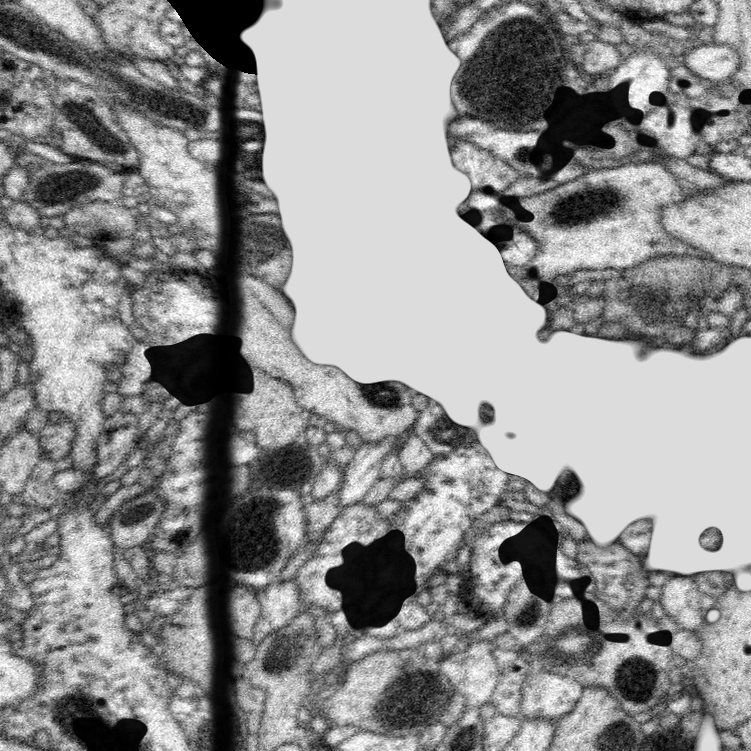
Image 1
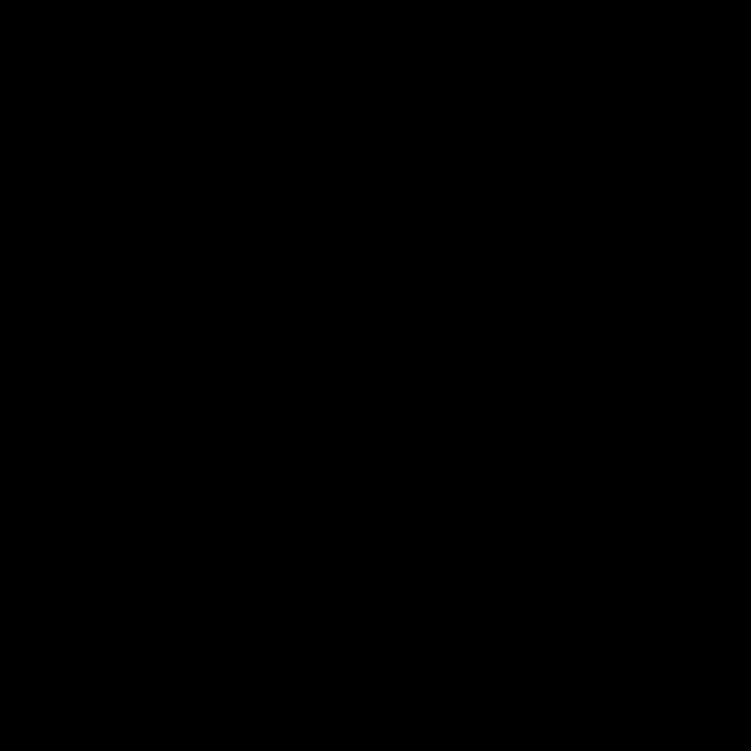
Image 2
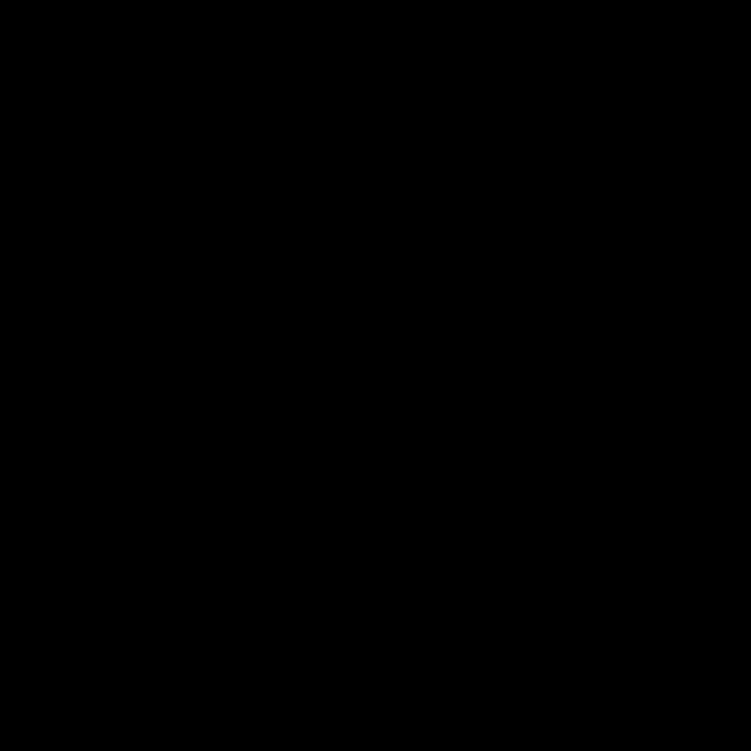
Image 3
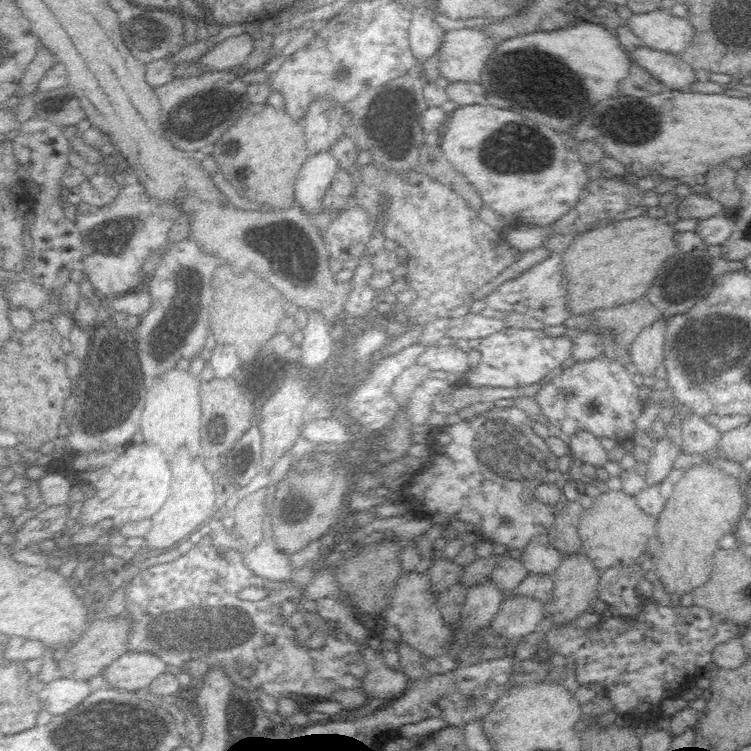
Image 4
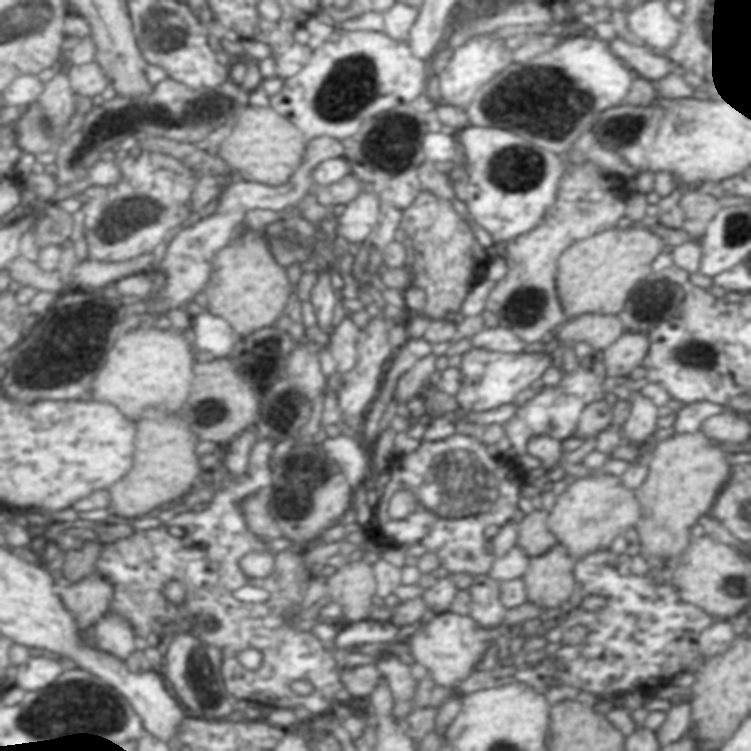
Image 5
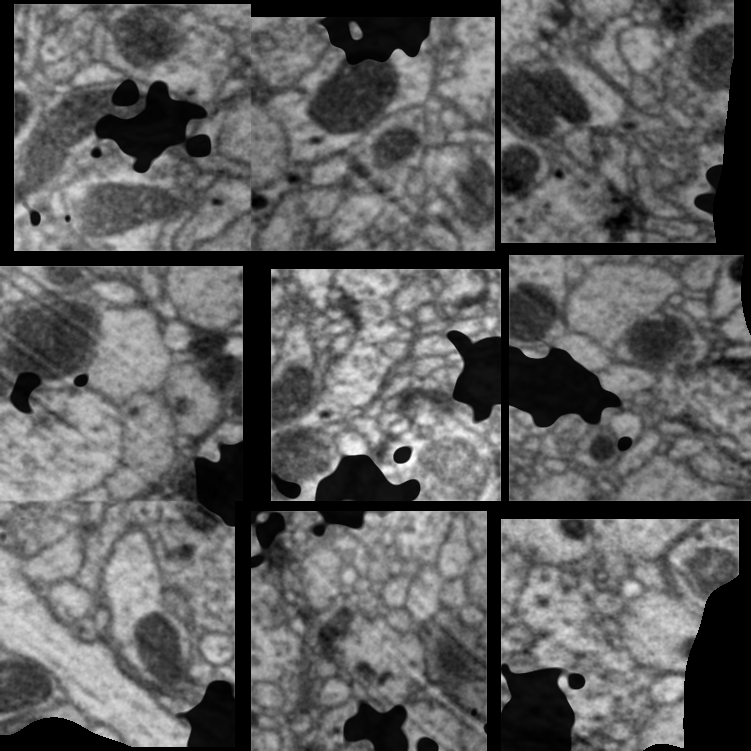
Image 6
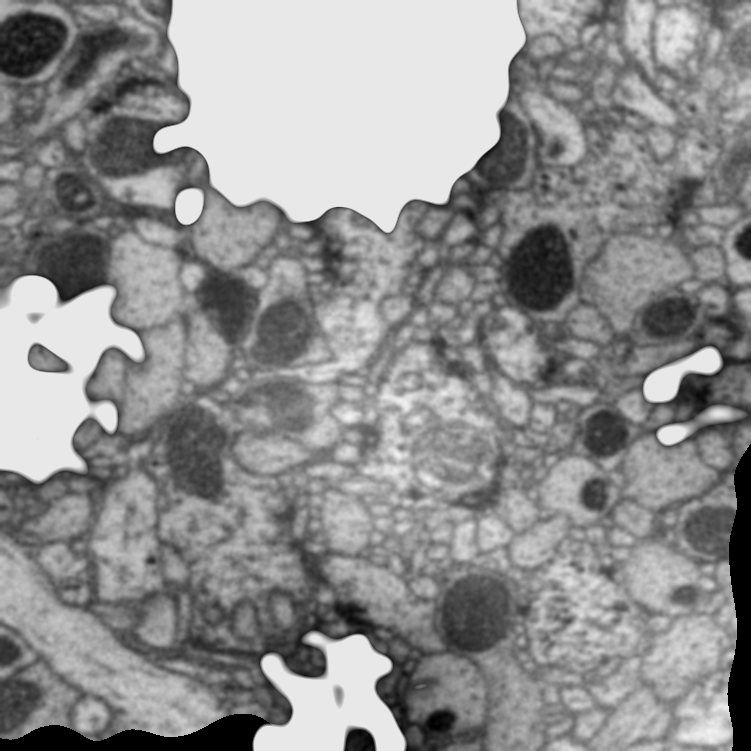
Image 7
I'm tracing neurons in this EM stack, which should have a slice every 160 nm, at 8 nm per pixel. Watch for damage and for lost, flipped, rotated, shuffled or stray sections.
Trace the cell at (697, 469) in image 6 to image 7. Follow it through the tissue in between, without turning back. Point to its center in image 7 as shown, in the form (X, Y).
(715, 449)

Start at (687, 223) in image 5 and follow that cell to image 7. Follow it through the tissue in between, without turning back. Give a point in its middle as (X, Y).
(710, 263)

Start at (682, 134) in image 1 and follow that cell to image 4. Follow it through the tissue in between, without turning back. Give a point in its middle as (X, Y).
(661, 30)

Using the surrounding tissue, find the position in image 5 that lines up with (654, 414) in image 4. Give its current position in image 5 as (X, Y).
(623, 415)

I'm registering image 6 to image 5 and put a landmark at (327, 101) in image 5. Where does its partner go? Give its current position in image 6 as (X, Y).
(325, 104)

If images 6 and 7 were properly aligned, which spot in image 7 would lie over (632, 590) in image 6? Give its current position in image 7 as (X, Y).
(637, 550)

